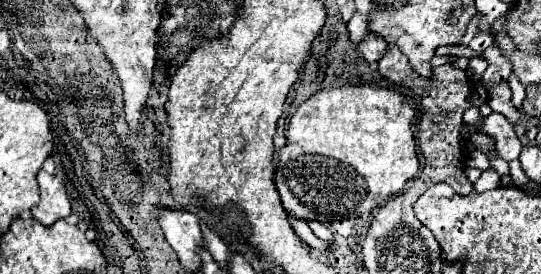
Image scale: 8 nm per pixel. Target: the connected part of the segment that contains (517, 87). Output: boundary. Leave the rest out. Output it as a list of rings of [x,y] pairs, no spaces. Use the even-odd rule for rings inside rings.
[[[514,73],[508,77],[508,83],[510,83],[510,89],[512,89],[512,105],[520,109],[522,101],[524,101],[524,85],[520,83],[520,79]]]

